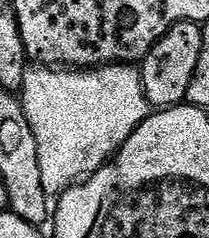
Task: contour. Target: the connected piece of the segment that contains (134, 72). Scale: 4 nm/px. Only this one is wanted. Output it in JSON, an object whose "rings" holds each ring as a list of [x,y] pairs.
{"rings":[[[101,64],[97,67],[83,70],[69,70],[64,66],[29,67],[22,89],[22,103],[26,118],[30,122],[30,130],[34,130],[34,142],[38,142],[38,167],[42,169],[42,186],[48,192],[49,197],[52,198],[59,197],[61,192],[65,192],[68,188],[73,188],[82,180],[87,180],[103,164],[107,164],[115,156],[117,150],[124,145],[126,138],[130,138],[130,134],[134,134],[134,130],[138,130],[138,126],[142,126],[142,122],[150,115],[150,105],[142,86],[140,69],[132,64]]]}

